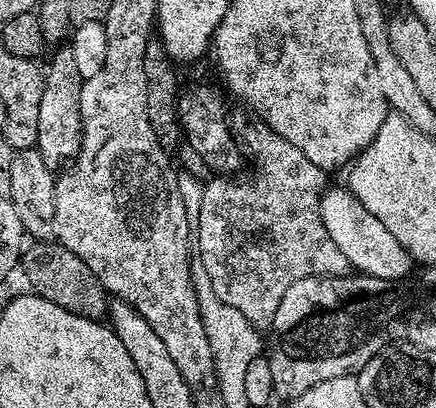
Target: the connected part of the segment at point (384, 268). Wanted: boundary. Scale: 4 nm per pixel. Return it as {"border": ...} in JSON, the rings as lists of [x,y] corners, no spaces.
{"border":[[[329,185],[319,195],[318,209],[320,222],[326,228],[330,240],[338,244],[338,252],[346,256],[349,267],[353,271],[382,280],[409,277],[413,273],[414,260],[408,255],[406,248],[402,248],[398,240],[394,240],[394,236],[387,231],[386,224],[382,224],[382,220],[374,216],[374,212],[366,212],[364,205],[352,195],[351,190],[340,186]]]}

